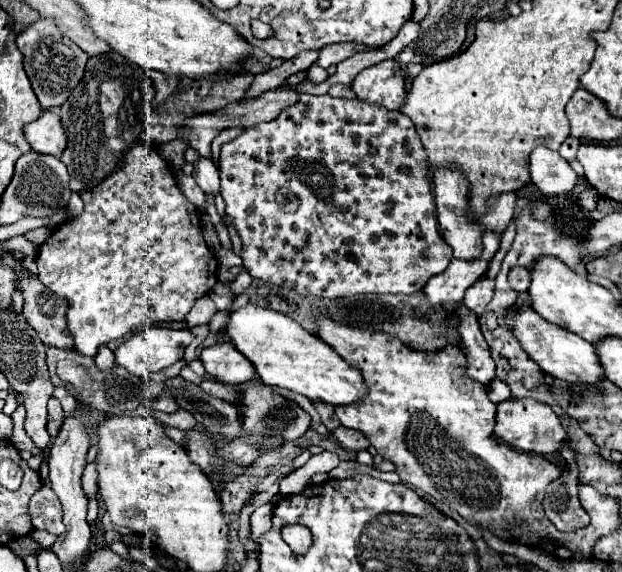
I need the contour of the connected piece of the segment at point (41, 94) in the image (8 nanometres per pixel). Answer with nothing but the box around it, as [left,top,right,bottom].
[16,18,88,110]

